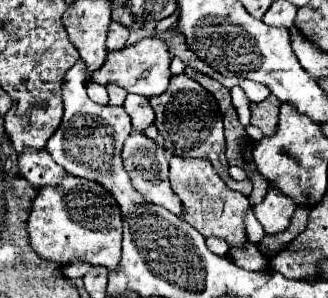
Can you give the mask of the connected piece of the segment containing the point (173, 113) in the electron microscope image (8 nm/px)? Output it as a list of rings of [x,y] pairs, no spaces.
[[[180,73],[170,79],[170,87],[166,93],[150,99],[150,105],[156,113],[156,127],[158,127],[158,133],[162,137],[162,145],[166,151],[182,159],[208,159],[230,189],[240,191],[246,197],[252,193],[252,183],[248,179],[234,181],[228,175],[228,161],[224,155],[222,113],[218,109],[214,95],[210,95],[200,83],[196,83],[188,75]]]

